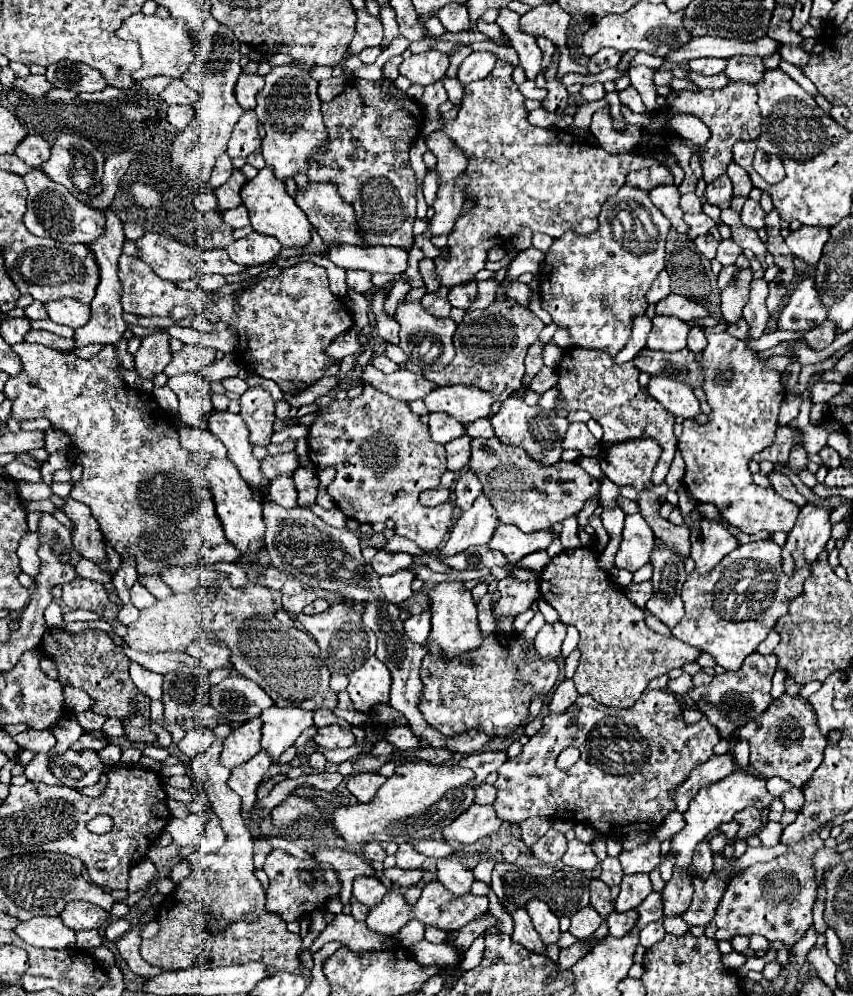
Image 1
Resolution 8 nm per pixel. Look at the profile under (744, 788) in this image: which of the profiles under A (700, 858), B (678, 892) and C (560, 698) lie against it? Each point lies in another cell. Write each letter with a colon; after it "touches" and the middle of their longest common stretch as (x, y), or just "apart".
A: touches (694, 852)
B: touches (680, 868)
C: apart

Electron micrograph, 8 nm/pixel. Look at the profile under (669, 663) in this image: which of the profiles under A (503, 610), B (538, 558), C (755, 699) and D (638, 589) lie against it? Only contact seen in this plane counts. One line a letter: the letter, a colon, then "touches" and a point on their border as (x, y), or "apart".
A: touches (539, 588)
B: touches (545, 565)
C: apart
D: touches (631, 599)

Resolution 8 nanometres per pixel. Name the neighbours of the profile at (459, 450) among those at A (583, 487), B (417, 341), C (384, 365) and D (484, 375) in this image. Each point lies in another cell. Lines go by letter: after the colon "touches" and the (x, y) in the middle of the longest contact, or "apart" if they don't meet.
A: touches (470, 451)
B: apart
C: apart
D: apart

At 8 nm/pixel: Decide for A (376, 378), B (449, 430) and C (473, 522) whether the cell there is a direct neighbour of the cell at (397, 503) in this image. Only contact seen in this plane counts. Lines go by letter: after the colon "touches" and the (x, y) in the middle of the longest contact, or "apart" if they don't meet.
A: touches (385, 393)
B: touches (432, 438)
C: touches (445, 536)

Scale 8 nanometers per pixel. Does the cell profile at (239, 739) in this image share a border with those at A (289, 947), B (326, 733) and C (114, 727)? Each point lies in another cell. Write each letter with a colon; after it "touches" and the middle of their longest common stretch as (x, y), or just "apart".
A: touches (219, 757)
B: apart
C: apart

